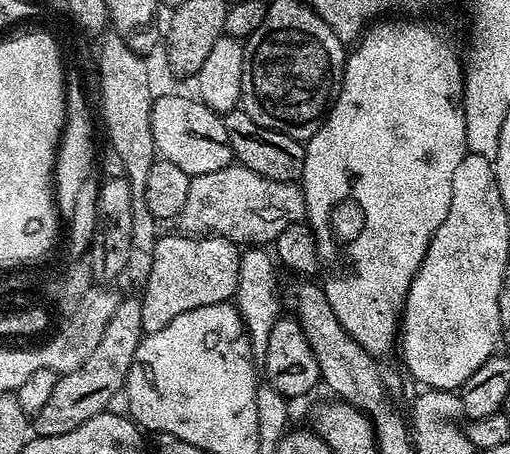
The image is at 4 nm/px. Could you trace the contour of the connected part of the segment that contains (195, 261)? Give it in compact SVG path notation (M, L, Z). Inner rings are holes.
M161 233L154 244L154 265L150 267L150 280L146 280L139 295L145 334L166 328L166 324L170 324L174 316L182 316L182 312L206 308L206 304L227 302L236 297L241 255L237 243L228 238L175 233Z

